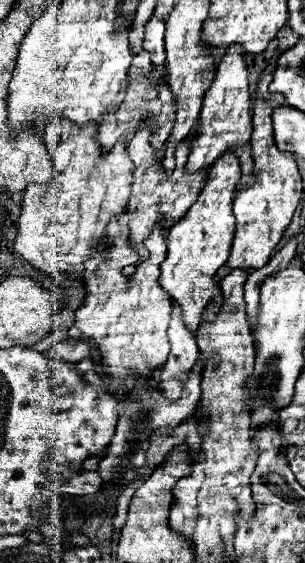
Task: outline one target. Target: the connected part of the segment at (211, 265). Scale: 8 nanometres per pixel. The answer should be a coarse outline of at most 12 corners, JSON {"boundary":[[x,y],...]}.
{"boundary":[[225,151],[167,231],[161,287],[195,333],[219,299],[241,165]]}

